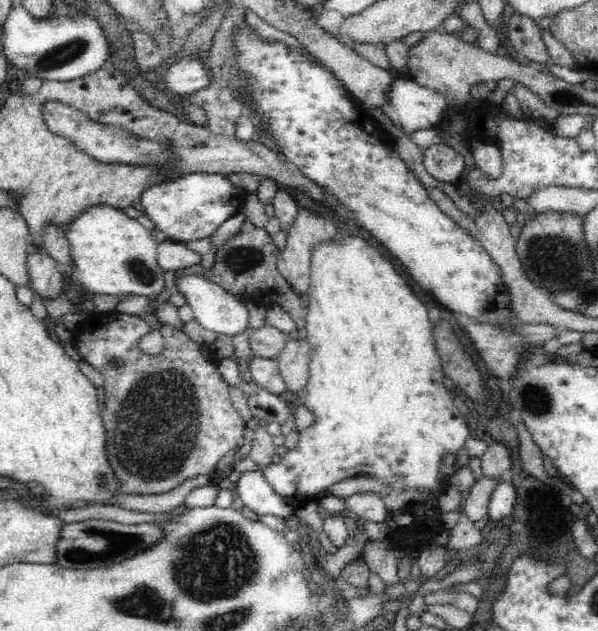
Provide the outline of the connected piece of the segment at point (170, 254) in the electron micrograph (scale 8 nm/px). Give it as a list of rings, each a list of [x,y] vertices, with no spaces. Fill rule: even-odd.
[[[170,241],[158,244],[156,257],[158,271],[167,272],[181,271],[185,267],[191,267],[195,263],[200,263],[199,255],[185,246],[185,243]]]

